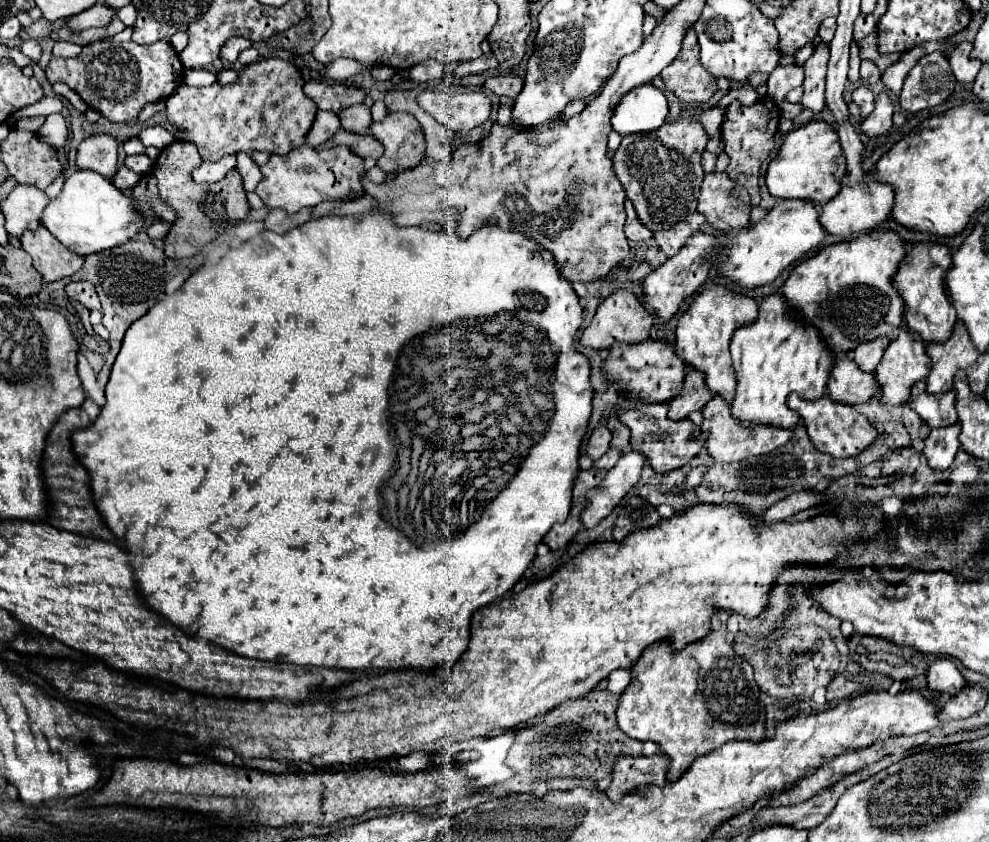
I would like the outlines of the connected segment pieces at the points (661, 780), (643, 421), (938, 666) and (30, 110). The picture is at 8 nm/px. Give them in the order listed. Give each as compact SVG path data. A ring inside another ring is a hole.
M661 754L655 758L621 756L615 762L613 780L605 792L613 802L621 802L623 796L627 796L629 792L633 792L641 786L655 784L662 787L667 781L668 767L669 759Z
M627 400L629 406L625 406L623 412L619 412L619 420L623 424L629 426L631 430L631 448L639 450L647 456L649 464L653 466L655 472L665 474L671 472L675 468L685 466L693 456L699 454L699 450L703 448L703 440L701 438L691 438L695 432L695 424L691 420L669 420L667 410L669 410L669 402L637 402L637 400Z
M937 660L935 664L929 666L927 670L927 684L935 692L945 692L945 694L959 694L963 686L967 684L957 666L951 660Z
M41 98L39 102L35 102L35 104L31 104L31 106L27 106L27 108L21 108L21 110L17 110L17 114L13 114L9 120L7 120L7 124L15 124L15 120L17 118L21 118L21 116L49 116L49 114L53 114L53 112L61 112L63 110L63 104L61 104L61 100L59 98Z

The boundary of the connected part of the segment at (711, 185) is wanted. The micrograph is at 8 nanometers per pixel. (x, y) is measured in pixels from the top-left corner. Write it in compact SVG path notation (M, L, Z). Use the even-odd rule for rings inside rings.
M725 172L707 174L701 186L697 210L705 214L709 226L719 232L735 232L749 224L751 202L743 186L737 186Z

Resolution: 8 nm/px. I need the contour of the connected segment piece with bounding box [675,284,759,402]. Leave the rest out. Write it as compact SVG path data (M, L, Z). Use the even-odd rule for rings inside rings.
M711 284L703 288L699 294L695 294L693 302L687 306L687 310L681 314L677 322L677 338L675 338L675 354L683 358L693 368L705 372L707 388L719 396L723 396L727 402L735 394L735 374L731 366L731 354L729 354L729 342L733 332L753 322L757 316L757 300L751 296L745 296L737 292L735 288L729 288L727 284Z

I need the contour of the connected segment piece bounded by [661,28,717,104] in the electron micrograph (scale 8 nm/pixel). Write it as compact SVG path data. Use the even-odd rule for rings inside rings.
M689 28L681 52L661 72L665 86L685 104L703 104L717 92L717 78L709 74L699 62L699 42L695 28Z

